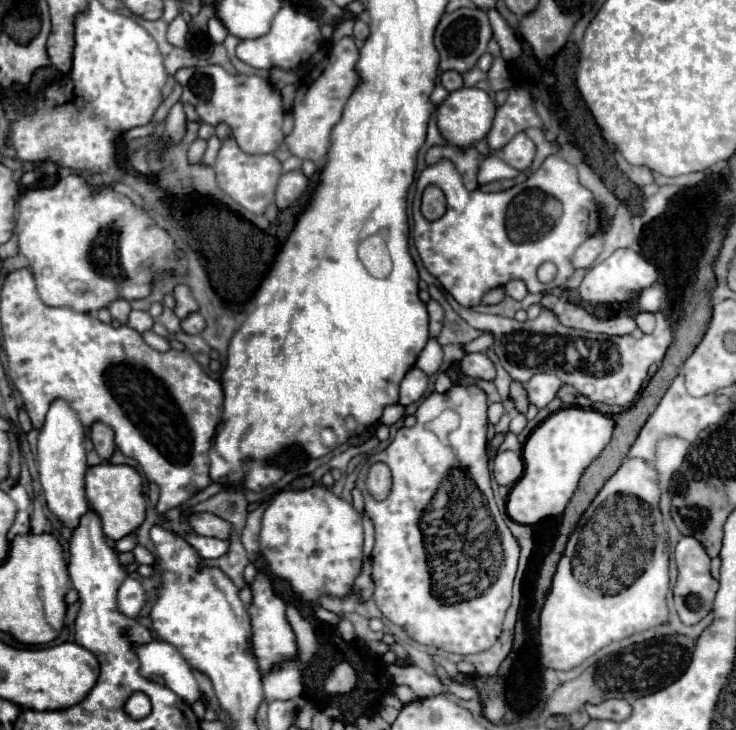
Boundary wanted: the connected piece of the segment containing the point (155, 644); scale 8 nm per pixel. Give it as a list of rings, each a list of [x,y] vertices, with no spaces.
[[[152,640],[150,644],[136,646],[140,660],[140,674],[156,680],[178,694],[186,704],[194,704],[198,696],[196,680],[186,660],[164,640]]]

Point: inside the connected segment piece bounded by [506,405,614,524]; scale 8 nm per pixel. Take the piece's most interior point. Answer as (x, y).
(550, 487)

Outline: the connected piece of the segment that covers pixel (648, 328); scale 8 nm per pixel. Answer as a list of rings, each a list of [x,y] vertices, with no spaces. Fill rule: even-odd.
[[[640,312],[640,314],[636,314],[636,324],[644,334],[650,334],[654,330],[656,318],[654,318],[652,312]]]

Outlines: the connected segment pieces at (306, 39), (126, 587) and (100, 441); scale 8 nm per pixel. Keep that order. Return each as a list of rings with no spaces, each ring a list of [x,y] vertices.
[[[284,6],[280,8],[280,12],[274,16],[272,28],[266,36],[254,38],[254,40],[240,40],[238,48],[236,48],[236,56],[250,64],[252,68],[298,68],[302,64],[306,64],[314,52],[318,52],[322,42],[322,32],[320,32],[320,22],[308,14],[302,14],[298,10],[294,10],[292,6]]]
[[[128,576],[118,590],[118,610],[128,618],[136,618],[140,608],[144,606],[144,600],[146,600],[146,594],[144,594],[140,582],[136,578]]]
[[[96,422],[96,424],[90,428],[90,440],[92,440],[92,444],[94,444],[96,454],[98,454],[102,460],[110,460],[110,456],[112,456],[114,450],[116,450],[112,428],[108,428],[108,426],[102,424],[102,422]]]

